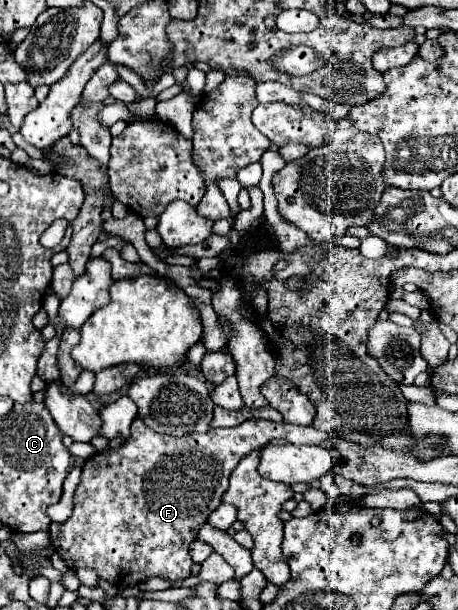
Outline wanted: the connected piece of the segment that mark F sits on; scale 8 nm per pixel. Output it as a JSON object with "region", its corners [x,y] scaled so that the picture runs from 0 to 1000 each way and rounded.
{"region":[[[295,685],[295,692],[299,698],[286,698],[286,715],[260,734],[212,741],[190,751],[177,790],[164,803],[164,833],[155,849],[133,859],[111,859],[107,866],[111,895],[138,915],[146,931],[203,931],[225,951],[260,964],[299,961],[330,944],[400,951],[417,941],[421,918],[413,911],[413,892],[430,882],[430,872],[452,856],[456,843],[483,826],[483,813],[500,797],[509,767],[548,738],[579,734],[596,718],[618,718],[635,728],[701,728],[723,715],[705,705],[688,705],[683,698],[539,689],[513,702],[461,702],[448,711],[408,711],[386,718],[334,708],[308,692],[308,685]]]}

